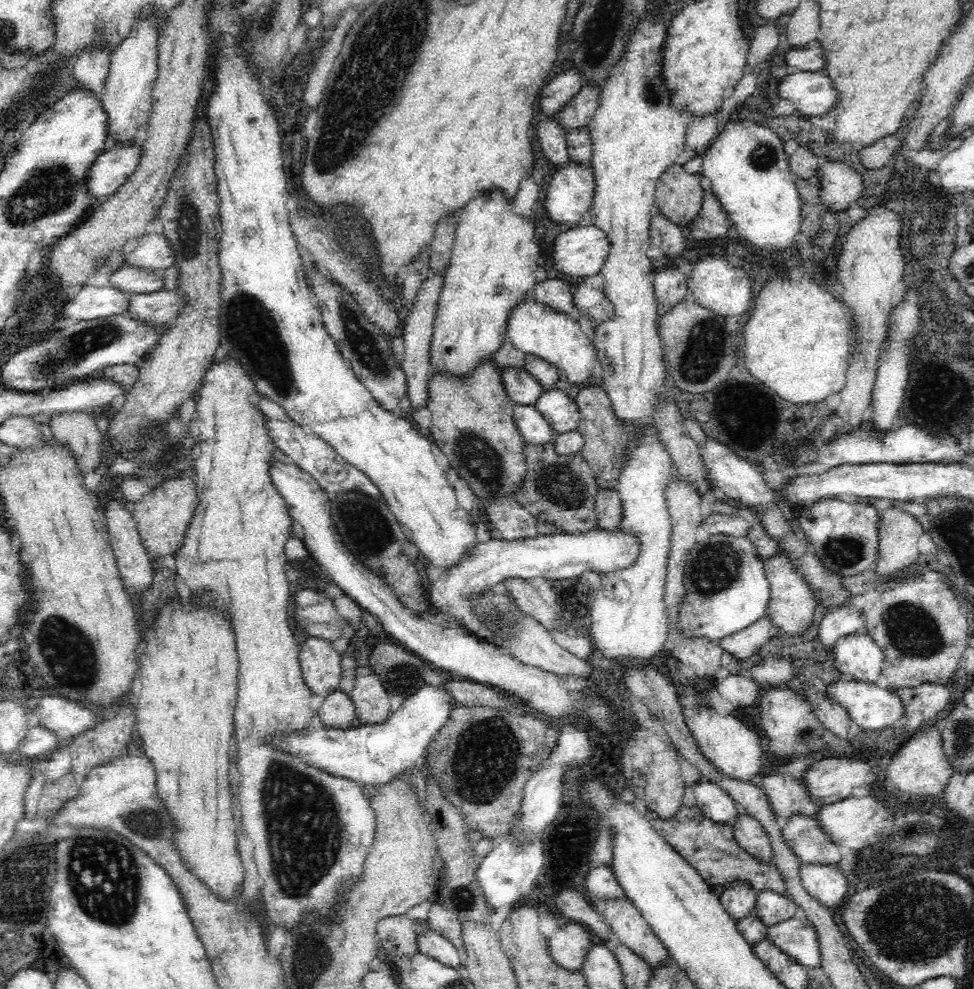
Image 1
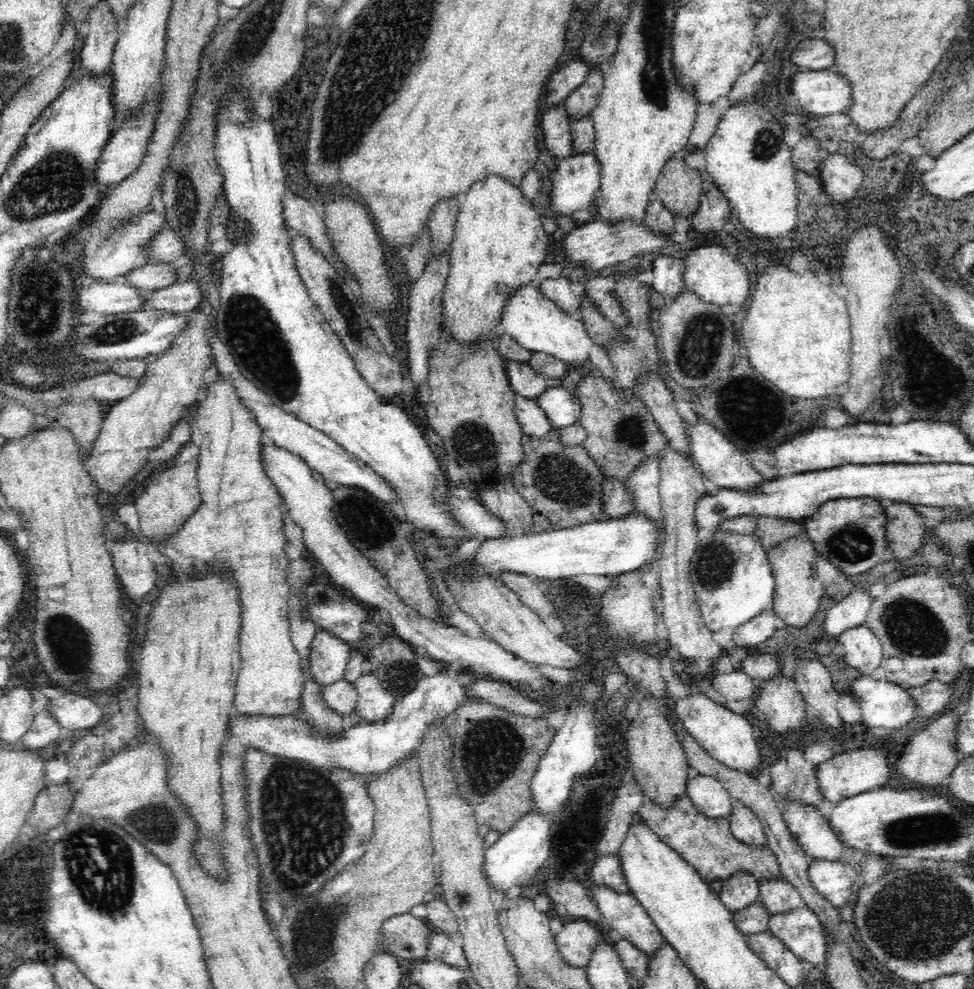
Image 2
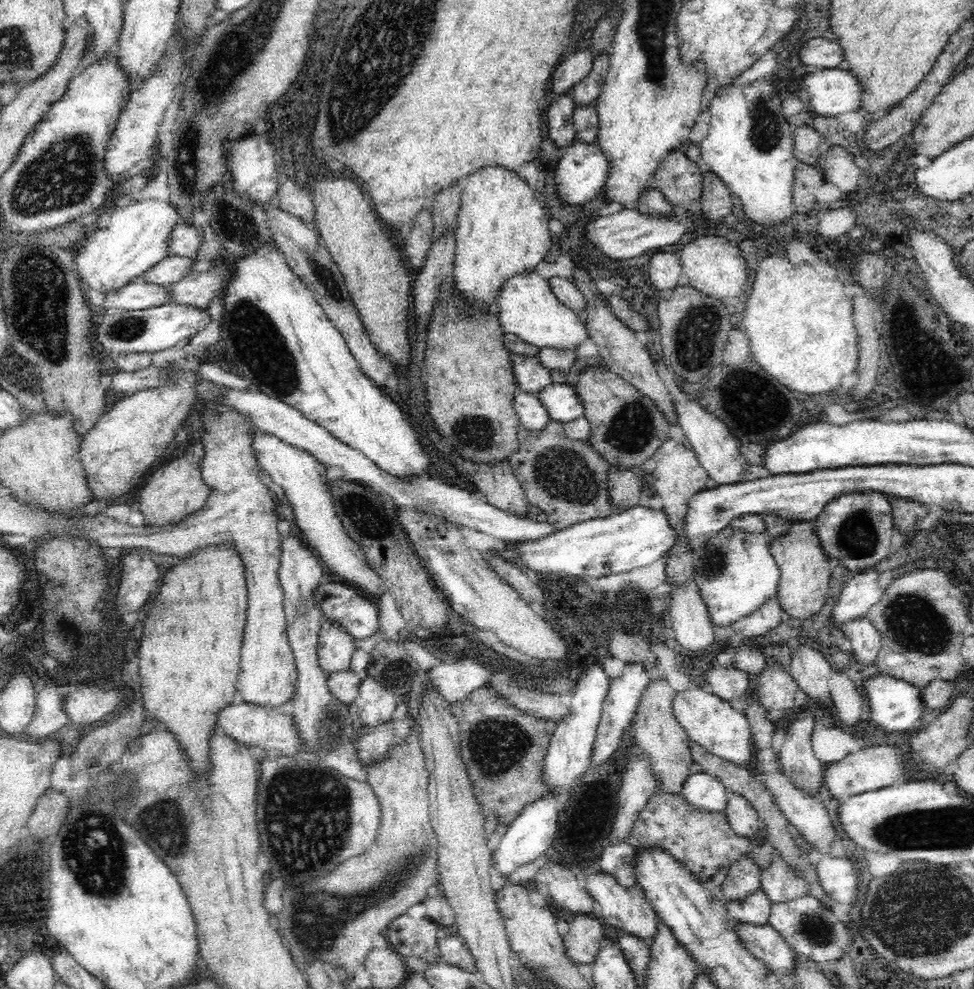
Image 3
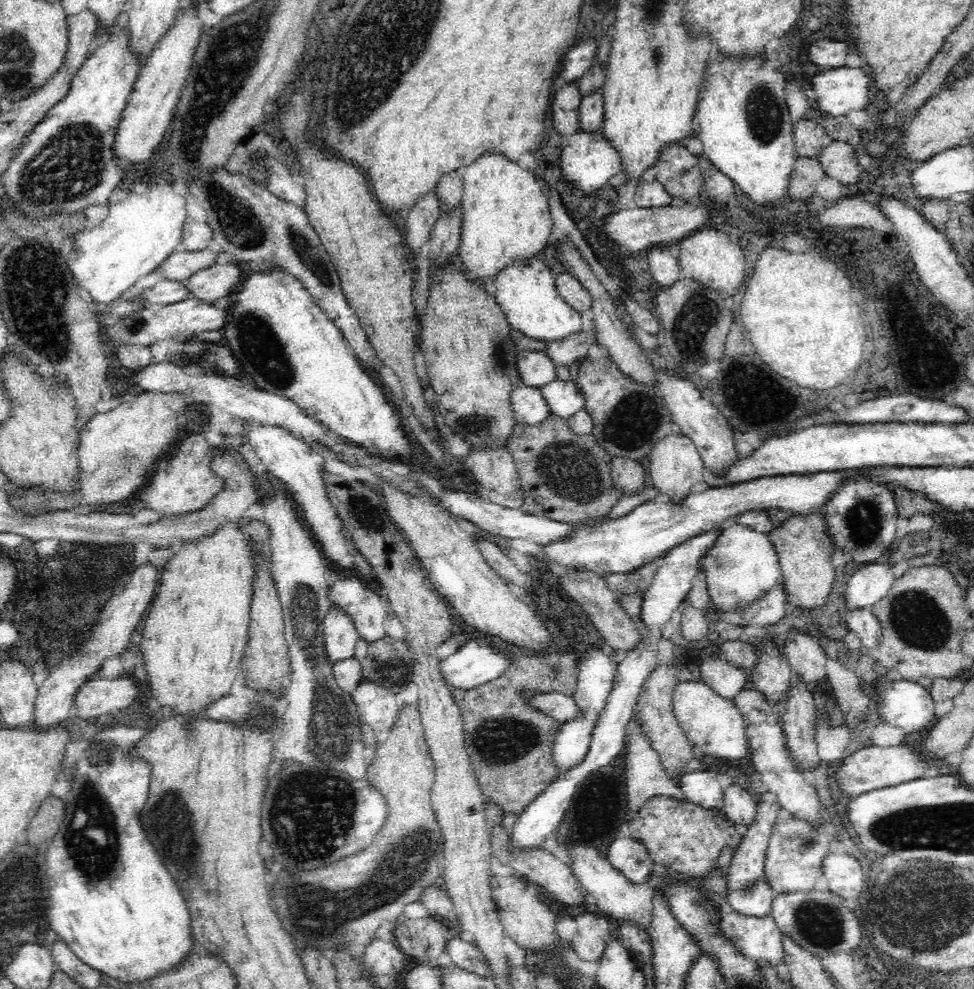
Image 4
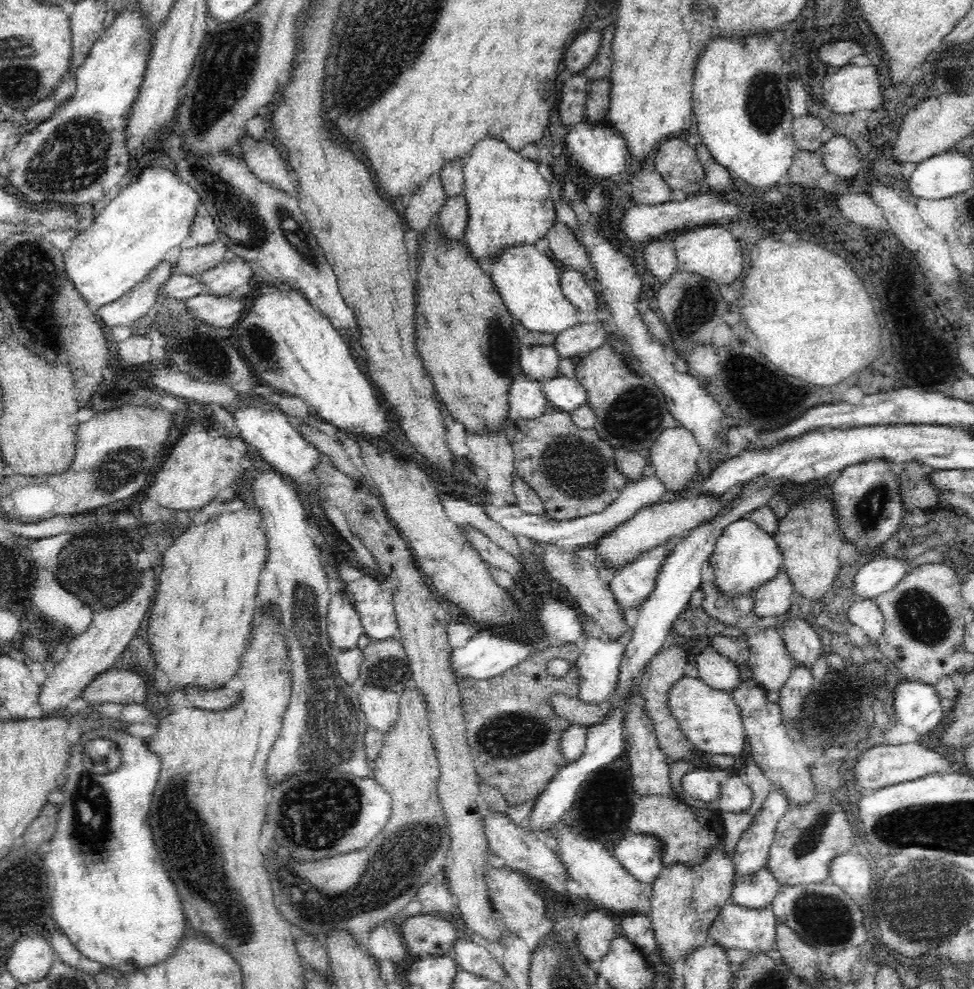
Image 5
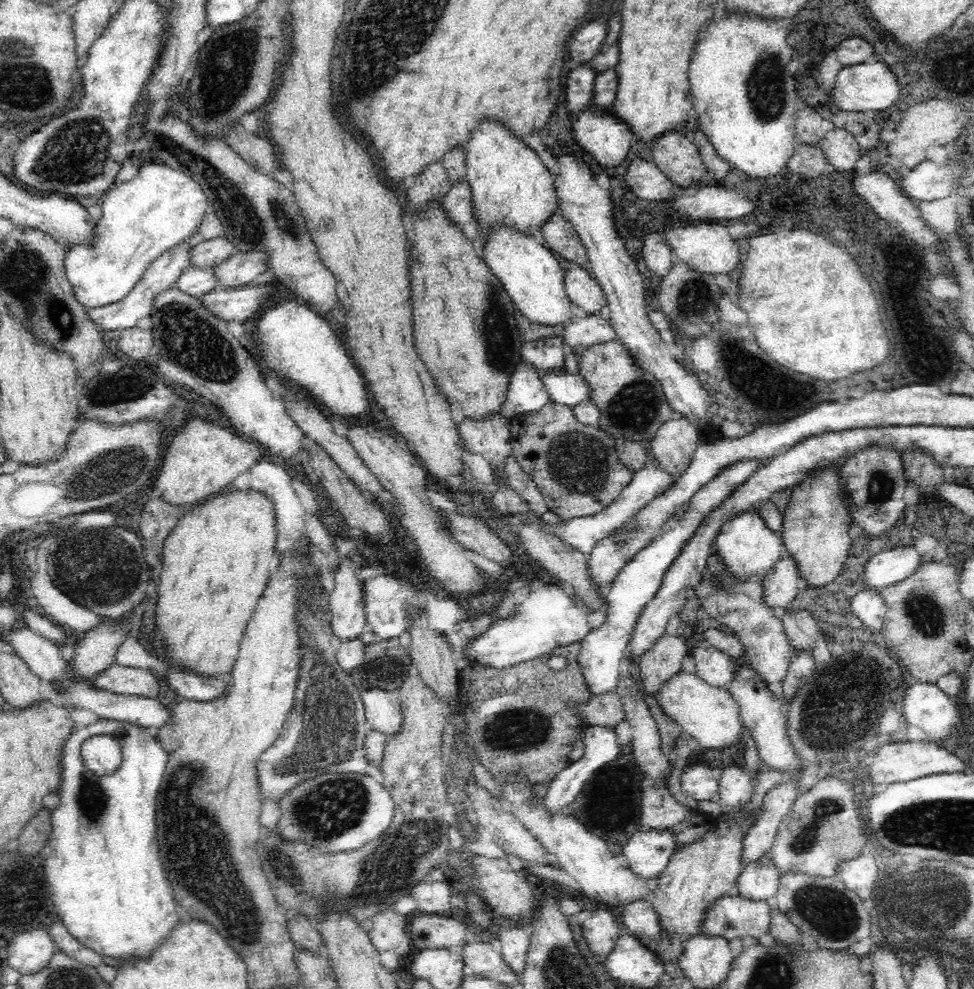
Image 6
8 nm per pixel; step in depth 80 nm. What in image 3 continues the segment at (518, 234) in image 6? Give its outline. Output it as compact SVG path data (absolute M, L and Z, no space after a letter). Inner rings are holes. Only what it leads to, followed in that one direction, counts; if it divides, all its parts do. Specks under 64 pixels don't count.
M529 269L511 274L499 288L495 309L499 312L501 327L508 334L516 334L521 340L539 348L577 348L583 344L589 333L570 308L560 303L552 293L550 281Z

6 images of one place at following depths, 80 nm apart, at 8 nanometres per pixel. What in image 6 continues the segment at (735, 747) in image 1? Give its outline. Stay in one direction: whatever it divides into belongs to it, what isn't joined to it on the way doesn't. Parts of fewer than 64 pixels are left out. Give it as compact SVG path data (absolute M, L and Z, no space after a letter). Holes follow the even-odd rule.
M680 669L661 682L653 697L664 714L682 726L682 733L692 735L701 748L724 750L740 742L743 722L739 717L739 708L724 687L708 684L699 676L686 674Z

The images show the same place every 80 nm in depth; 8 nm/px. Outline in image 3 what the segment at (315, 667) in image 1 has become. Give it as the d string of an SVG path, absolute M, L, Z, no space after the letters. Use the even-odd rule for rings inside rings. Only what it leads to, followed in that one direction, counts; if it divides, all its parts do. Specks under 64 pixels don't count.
M325 617L320 630L319 657L328 674L350 664L356 639L342 623Z

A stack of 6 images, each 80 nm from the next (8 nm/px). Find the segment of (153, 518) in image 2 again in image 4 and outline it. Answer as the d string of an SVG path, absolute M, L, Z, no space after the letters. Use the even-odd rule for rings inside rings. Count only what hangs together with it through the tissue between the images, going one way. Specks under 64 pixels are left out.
M200 432L188 434L174 450L172 458L165 463L166 466L157 468L148 487L140 493L140 505L146 504L147 508L158 512L160 516L184 515L204 508L226 486L226 479L212 469L212 462L220 454L228 452L226 447L222 449L221 446L206 442L204 434Z

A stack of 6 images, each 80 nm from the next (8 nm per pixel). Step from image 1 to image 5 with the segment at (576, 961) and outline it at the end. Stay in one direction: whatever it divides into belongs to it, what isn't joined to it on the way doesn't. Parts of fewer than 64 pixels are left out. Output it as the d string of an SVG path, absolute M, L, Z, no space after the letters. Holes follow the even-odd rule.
M592 910L581 920L578 947L588 961L600 960L610 952L612 940L619 935L619 922L609 912Z

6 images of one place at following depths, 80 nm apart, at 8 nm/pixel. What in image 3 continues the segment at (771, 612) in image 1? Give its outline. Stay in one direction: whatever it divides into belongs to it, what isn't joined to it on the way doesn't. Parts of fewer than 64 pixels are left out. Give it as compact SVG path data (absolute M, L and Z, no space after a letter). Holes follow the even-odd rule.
M789 519L785 531L769 542L770 552L780 566L779 588L776 596L780 599L786 617L804 620L804 616L818 612L826 604L826 600L833 596L830 577L831 556L820 543L815 528L815 519Z

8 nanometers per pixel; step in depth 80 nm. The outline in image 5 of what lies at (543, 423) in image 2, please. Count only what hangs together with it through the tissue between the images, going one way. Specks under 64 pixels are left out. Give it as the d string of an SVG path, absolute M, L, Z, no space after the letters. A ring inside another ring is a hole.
M520 369L509 387L508 421L540 416L548 403L543 387L543 381L533 380Z

